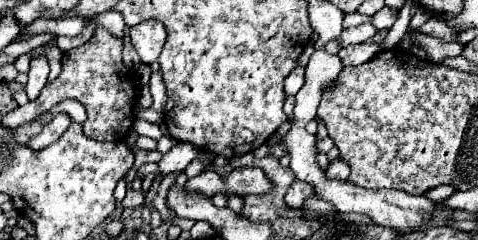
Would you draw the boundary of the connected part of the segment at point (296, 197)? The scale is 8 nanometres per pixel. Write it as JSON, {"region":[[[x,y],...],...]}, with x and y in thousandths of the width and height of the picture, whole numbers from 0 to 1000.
{"region":[[[619,750],[619,758],[607,775],[607,792],[598,800],[598,850],[603,850],[603,867],[632,875],[632,867],[636,867],[636,842],[640,842],[653,808],[657,808],[657,792],[649,783],[649,767]]]}

